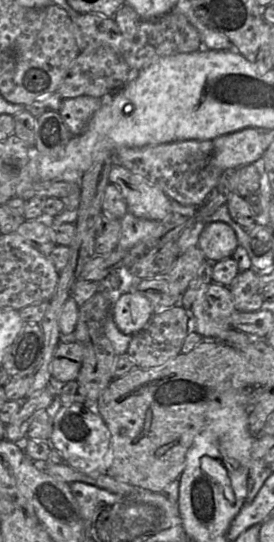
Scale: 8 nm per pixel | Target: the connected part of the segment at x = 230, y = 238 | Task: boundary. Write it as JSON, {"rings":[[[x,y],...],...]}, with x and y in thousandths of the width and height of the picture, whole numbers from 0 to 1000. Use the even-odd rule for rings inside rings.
{"rings":[[[818,410],[759,411],[719,452],[752,480],[796,483],[850,472],[869,443],[854,424]]]}

